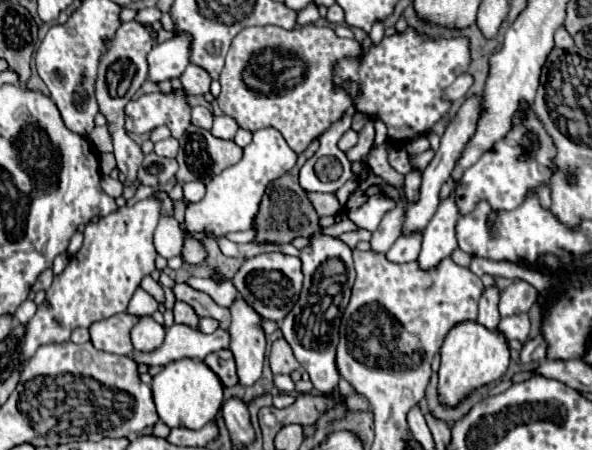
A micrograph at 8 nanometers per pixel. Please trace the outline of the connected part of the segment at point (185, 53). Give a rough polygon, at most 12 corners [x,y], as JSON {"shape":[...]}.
{"shape":[[173,36],[149,56],[149,80],[183,74],[191,40]]}

